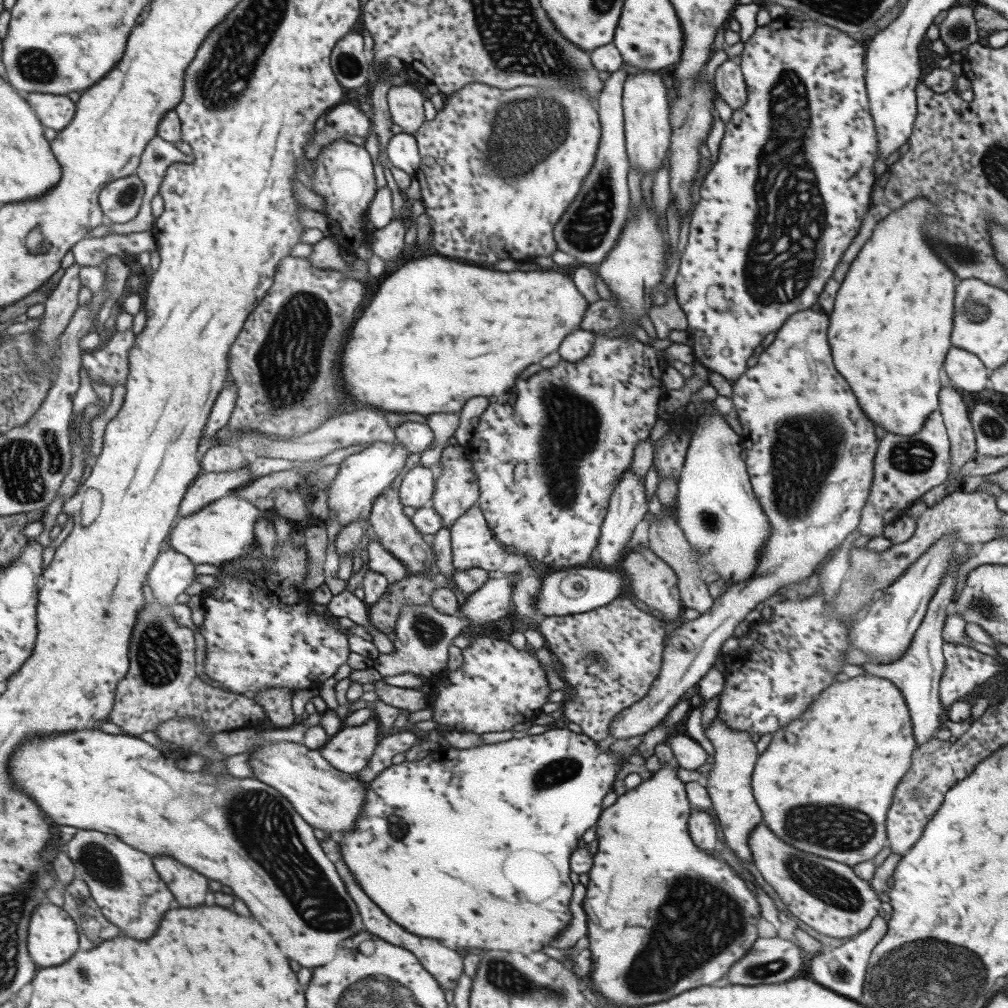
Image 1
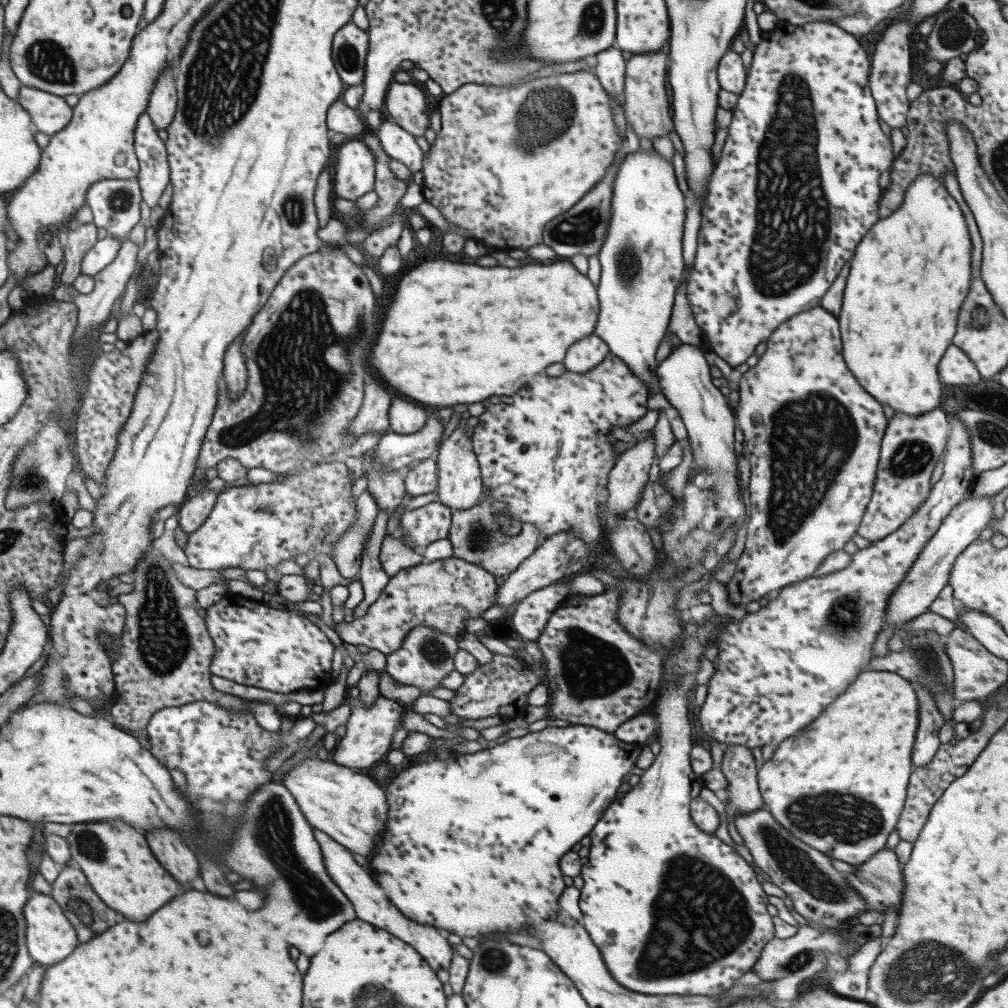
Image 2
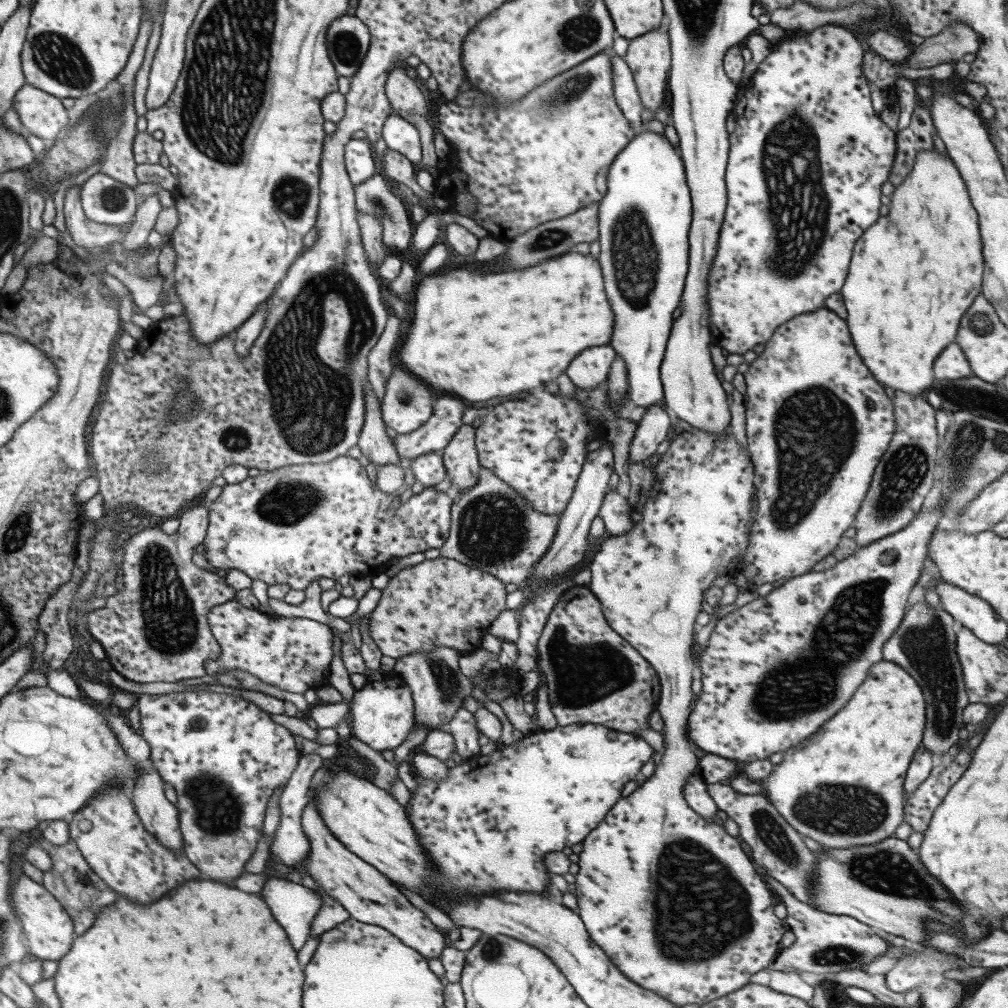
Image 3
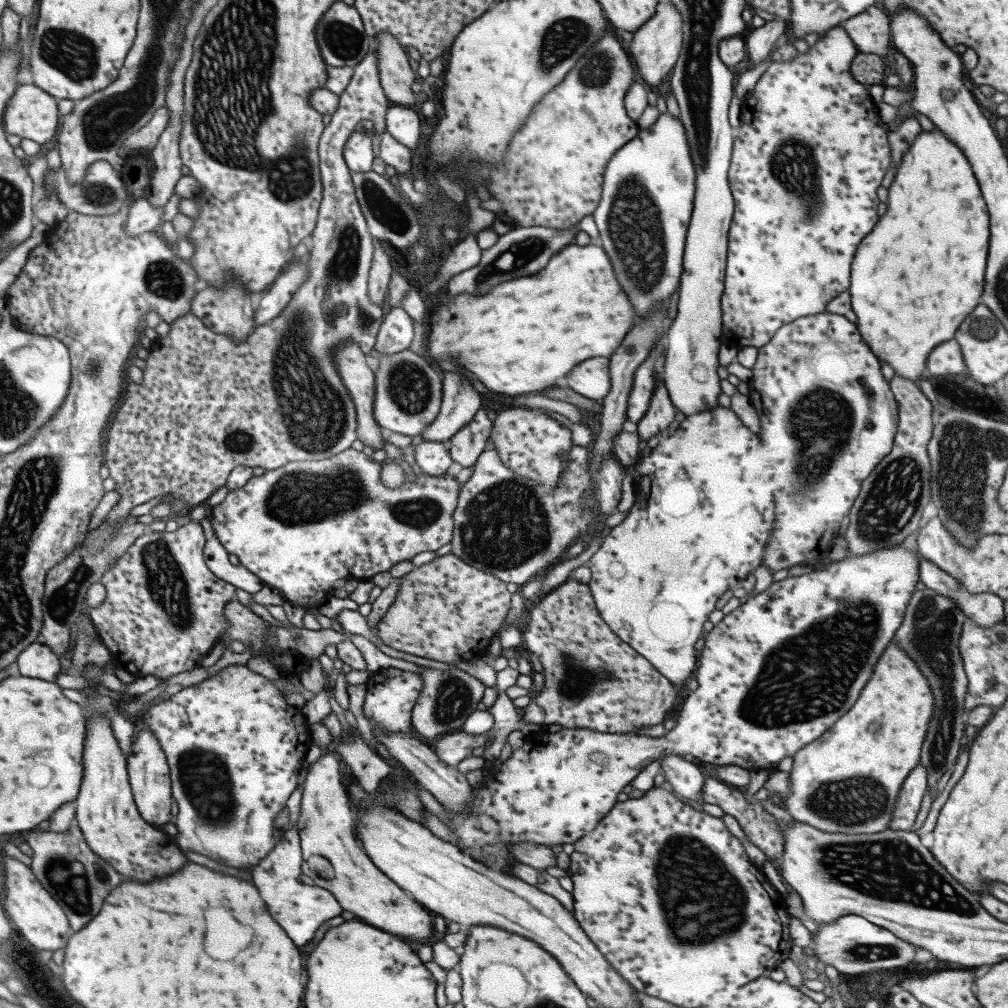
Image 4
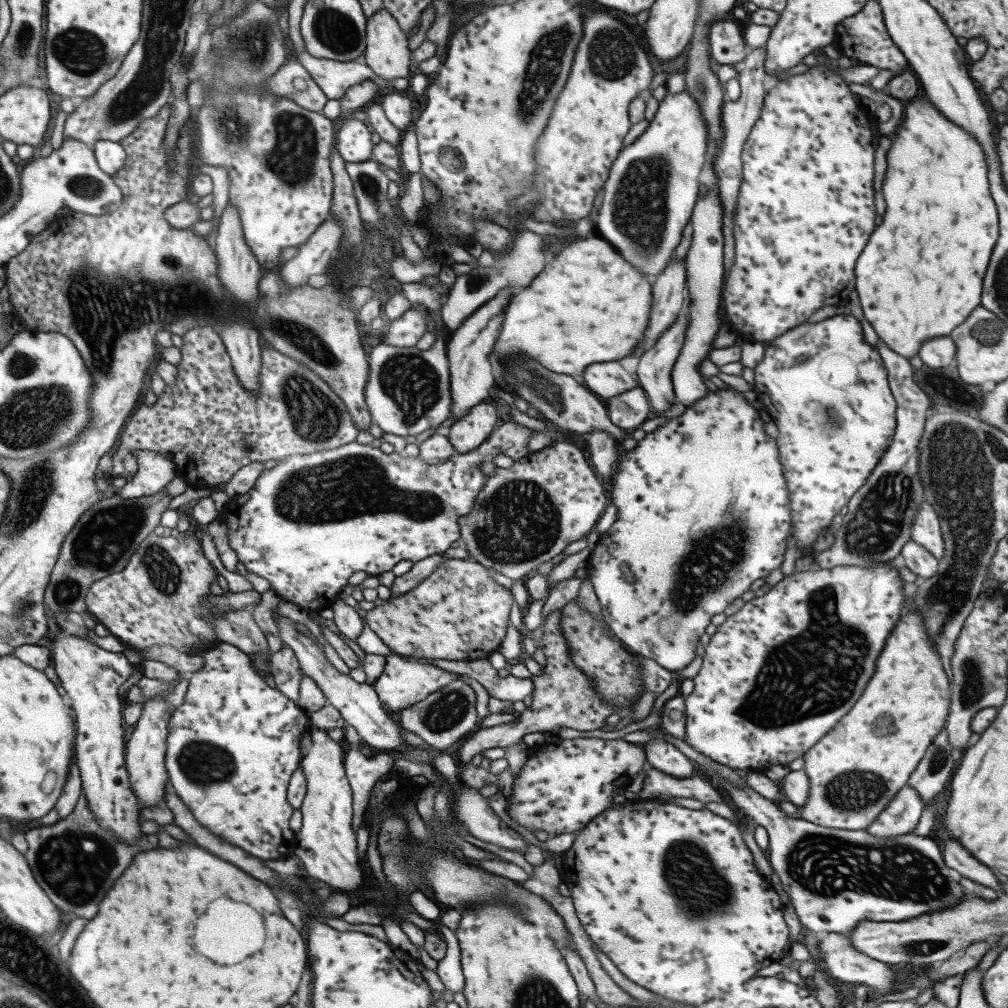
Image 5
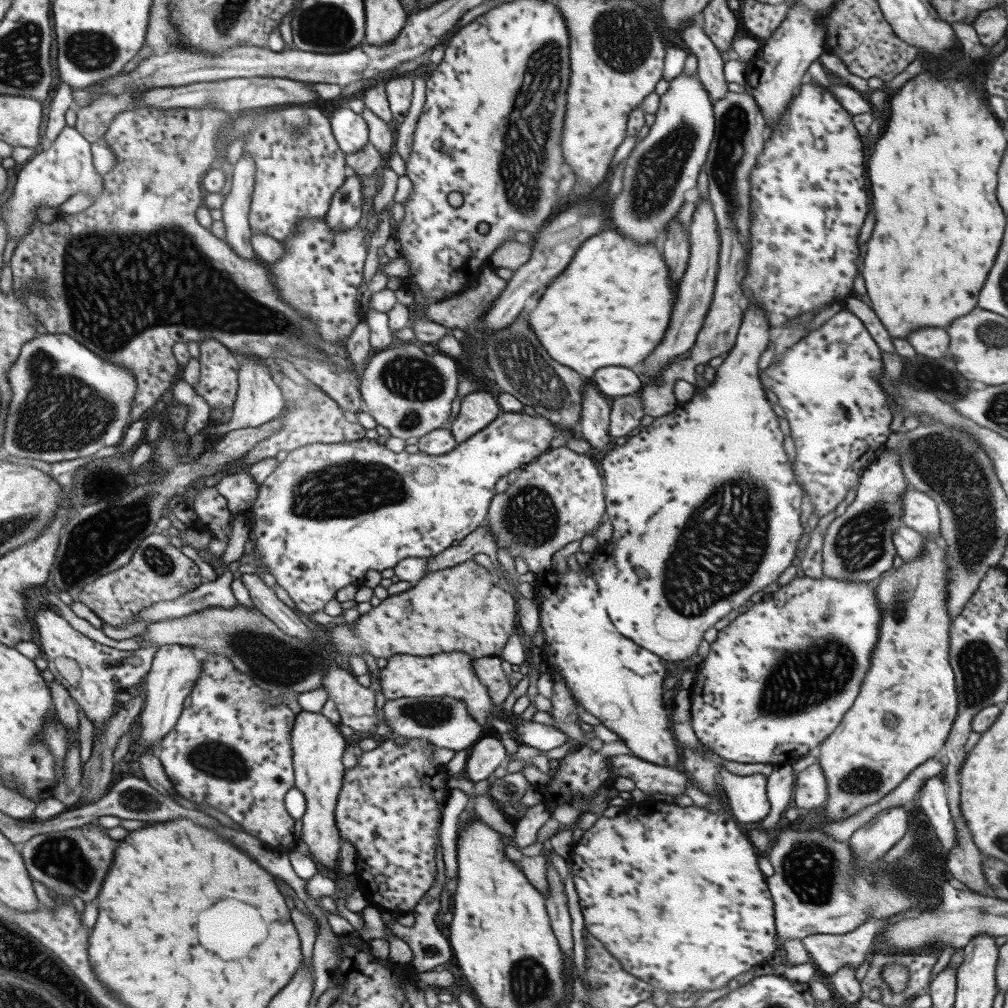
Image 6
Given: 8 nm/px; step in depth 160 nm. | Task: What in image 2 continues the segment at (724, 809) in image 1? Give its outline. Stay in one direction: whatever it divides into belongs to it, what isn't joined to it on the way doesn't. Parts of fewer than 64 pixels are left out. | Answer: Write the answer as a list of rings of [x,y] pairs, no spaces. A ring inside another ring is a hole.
[[[726,745],[720,771],[728,785],[721,793],[727,814],[727,832],[741,849],[742,838],[734,825],[737,813],[750,813],[764,806],[756,781],[755,760],[746,746]]]

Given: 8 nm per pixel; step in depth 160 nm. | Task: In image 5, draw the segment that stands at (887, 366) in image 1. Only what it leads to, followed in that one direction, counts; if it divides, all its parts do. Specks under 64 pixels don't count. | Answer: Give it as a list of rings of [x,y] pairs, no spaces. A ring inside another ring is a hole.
[[[920,92],[911,100],[904,102],[903,106],[902,117],[893,131],[895,138],[886,153],[887,170],[885,170],[881,182],[883,186],[877,185],[880,193],[883,194],[883,200],[885,200],[885,214],[881,218],[881,224],[871,232],[871,236],[866,242],[867,246],[859,254],[857,264],[854,264],[853,274],[855,276],[854,290],[858,294],[865,320],[869,322],[875,334],[889,350],[893,350],[895,354],[908,360],[909,357],[918,354],[919,346],[923,341],[929,340],[931,337],[948,336],[980,304],[981,280],[983,280],[983,274],[985,274],[985,268],[987,268],[987,262],[991,256],[991,246],[997,240],[997,210],[995,210],[995,203],[988,189],[987,165],[979,142],[975,142],[975,138],[971,138],[971,134],[966,133],[963,128],[949,122],[947,118],[943,118],[933,106],[929,106],[923,100]]]

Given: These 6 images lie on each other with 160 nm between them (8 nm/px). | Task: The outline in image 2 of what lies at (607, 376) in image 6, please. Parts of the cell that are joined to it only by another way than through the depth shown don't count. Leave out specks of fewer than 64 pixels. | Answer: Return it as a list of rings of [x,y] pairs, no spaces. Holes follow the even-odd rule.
[[[591,334],[589,338],[581,338],[581,342],[571,344],[567,348],[567,354],[563,358],[563,366],[569,372],[576,372],[577,374],[587,372],[595,368],[607,353],[609,350],[605,342]]]

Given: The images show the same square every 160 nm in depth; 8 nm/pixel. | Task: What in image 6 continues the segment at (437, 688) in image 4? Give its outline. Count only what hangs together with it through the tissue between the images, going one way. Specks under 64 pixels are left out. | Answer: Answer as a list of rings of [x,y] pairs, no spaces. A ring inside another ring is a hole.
[[[447,696],[397,698],[386,700],[381,706],[384,724],[389,727],[393,737],[405,739],[427,739],[437,748],[454,750],[469,749],[480,738],[482,728],[468,715],[463,702]]]

